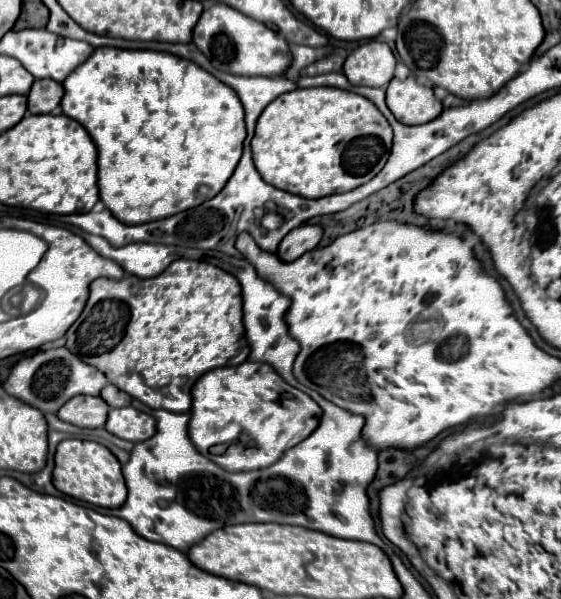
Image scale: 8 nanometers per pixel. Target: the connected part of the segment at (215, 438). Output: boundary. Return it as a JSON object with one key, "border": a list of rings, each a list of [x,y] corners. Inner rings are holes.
{"border":[[[244,361],[236,367],[220,367],[216,371],[208,371],[192,387],[192,399],[192,421],[188,423],[190,441],[196,445],[200,453],[204,453],[204,457],[216,461],[216,465],[220,465],[226,471],[252,471],[274,465],[286,449],[298,445],[316,429],[318,419],[322,415],[322,409],[306,393],[290,387],[270,365],[252,361]],[[216,445],[224,445],[226,449],[220,455],[216,455],[212,451],[212,447]]]}

